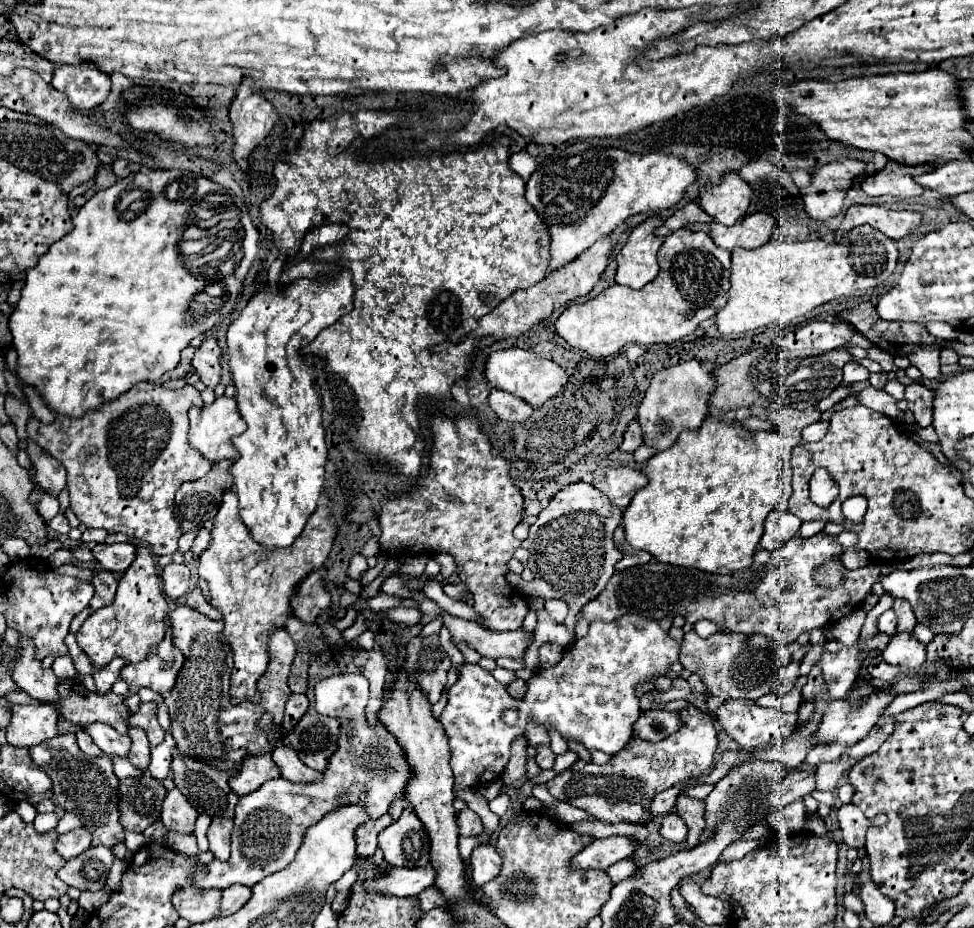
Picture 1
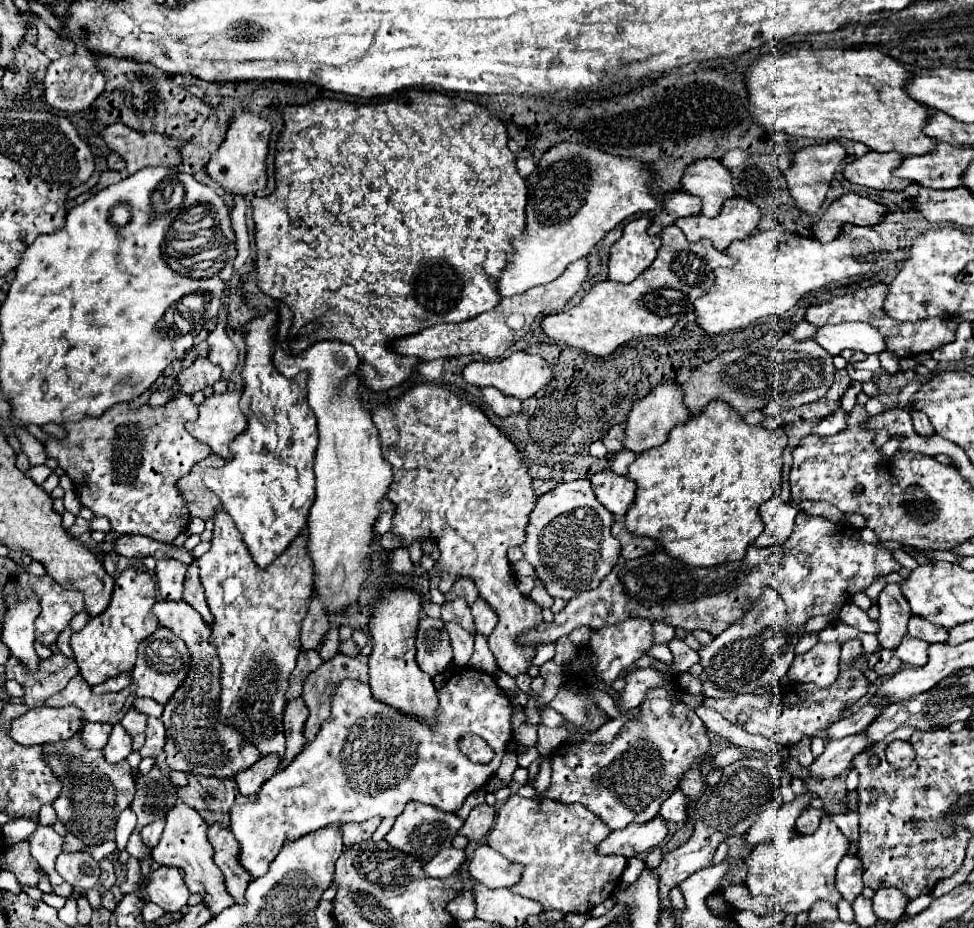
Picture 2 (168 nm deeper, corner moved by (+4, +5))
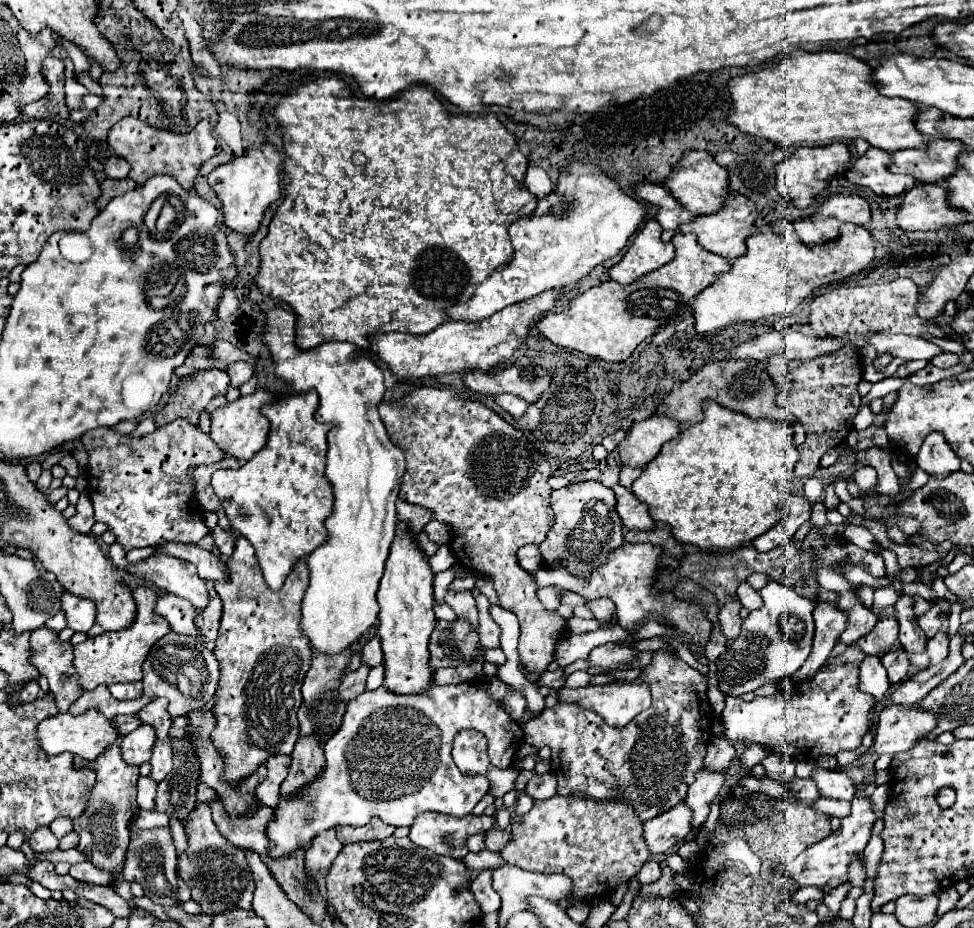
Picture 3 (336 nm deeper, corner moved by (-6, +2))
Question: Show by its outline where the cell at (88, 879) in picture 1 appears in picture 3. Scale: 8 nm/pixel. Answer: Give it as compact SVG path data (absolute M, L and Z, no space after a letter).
M87 860L87 862L81 862L81 864L75 864L69 874L71 874L75 880L91 882L91 884L99 884L99 886L109 886L109 884L113 882L111 872L103 872L103 870L95 868L89 860Z

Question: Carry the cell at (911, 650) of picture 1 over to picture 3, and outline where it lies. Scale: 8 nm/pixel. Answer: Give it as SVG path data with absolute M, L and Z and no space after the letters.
M939 632L939 634L935 634L935 638L927 640L925 652L929 654L929 664L931 666L935 666L941 660L945 660L947 654L949 654L949 638L947 638L947 634Z

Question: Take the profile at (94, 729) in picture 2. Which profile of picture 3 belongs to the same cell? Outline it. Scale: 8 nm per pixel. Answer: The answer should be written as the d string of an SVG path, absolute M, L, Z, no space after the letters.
M117 716L113 722L115 722L115 728L119 730L119 736L125 736L125 734L129 734L141 726L137 716Z

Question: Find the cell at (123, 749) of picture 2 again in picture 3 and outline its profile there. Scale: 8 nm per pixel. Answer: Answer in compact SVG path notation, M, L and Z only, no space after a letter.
M139 726L131 734L121 738L121 756L127 764L143 764L151 758L151 748L155 744L155 732L151 726Z

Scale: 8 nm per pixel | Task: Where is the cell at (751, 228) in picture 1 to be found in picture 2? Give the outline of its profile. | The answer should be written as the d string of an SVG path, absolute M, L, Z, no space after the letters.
M731 197L725 201L721 215L709 219L705 215L677 219L675 225L685 233L689 241L709 239L715 249L725 251L735 239L749 237L761 219L757 205L743 197Z

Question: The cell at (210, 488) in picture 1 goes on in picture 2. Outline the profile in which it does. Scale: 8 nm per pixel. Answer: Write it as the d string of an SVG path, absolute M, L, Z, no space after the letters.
M211 453L207 459L203 459L197 465L193 465L193 471L189 475L185 475L185 477L179 479L179 489L181 489L181 493L187 499L189 513L197 515L197 517L201 517L205 521L213 519L215 513L221 511L223 507L221 507L221 501L203 485L201 473L207 467L221 465L221 463L225 463L225 459L219 457L219 455L215 455L215 453Z

